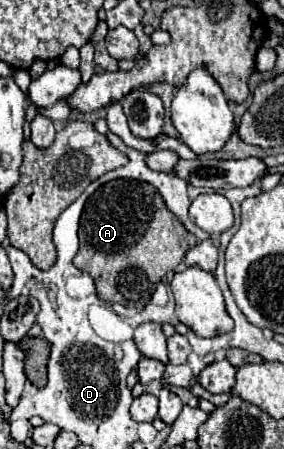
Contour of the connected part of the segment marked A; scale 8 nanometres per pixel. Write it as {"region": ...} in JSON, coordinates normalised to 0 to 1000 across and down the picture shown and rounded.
{"region":[[[366,388],[324,414],[331,432],[296,454],[296,472],[282,486],[282,557],[261,575],[261,588],[331,619],[345,659],[366,673],[423,673],[430,682],[500,690],[528,673],[549,633],[592,606],[620,601],[620,592],[648,579],[648,566],[676,548],[690,548],[690,526],[669,521],[641,503],[641,494],[577,459],[577,445],[521,405],[380,396],[380,388]]]}

